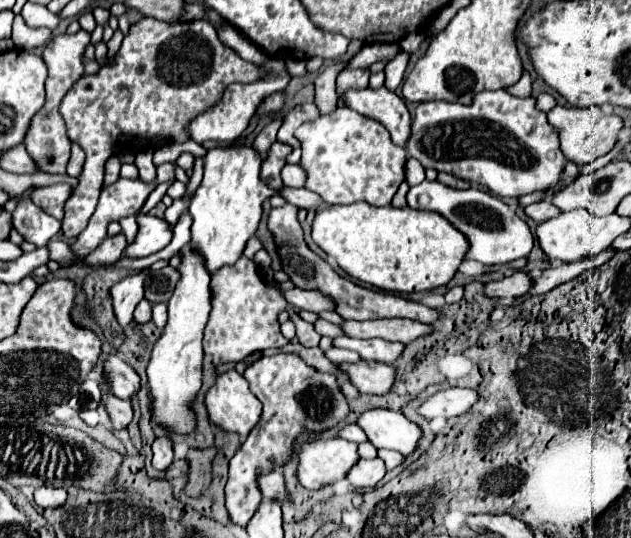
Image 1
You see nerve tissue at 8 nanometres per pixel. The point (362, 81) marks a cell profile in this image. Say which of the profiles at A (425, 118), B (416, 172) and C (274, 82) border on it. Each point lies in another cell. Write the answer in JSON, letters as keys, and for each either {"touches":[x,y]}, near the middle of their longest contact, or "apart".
{"A":"apart","B":"apart","C":"apart"}

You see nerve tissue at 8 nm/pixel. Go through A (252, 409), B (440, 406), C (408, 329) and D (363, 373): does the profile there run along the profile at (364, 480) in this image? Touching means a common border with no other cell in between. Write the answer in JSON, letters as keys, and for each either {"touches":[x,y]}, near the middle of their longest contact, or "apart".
{"A":"apart","B":"apart","C":"apart","D":"apart"}

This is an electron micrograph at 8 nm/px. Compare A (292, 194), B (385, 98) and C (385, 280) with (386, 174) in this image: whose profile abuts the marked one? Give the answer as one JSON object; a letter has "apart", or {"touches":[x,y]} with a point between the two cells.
{"A":{"touches":[316,193]},"B":{"touches":[379,122]},"C":{"touches":[358,201]}}

